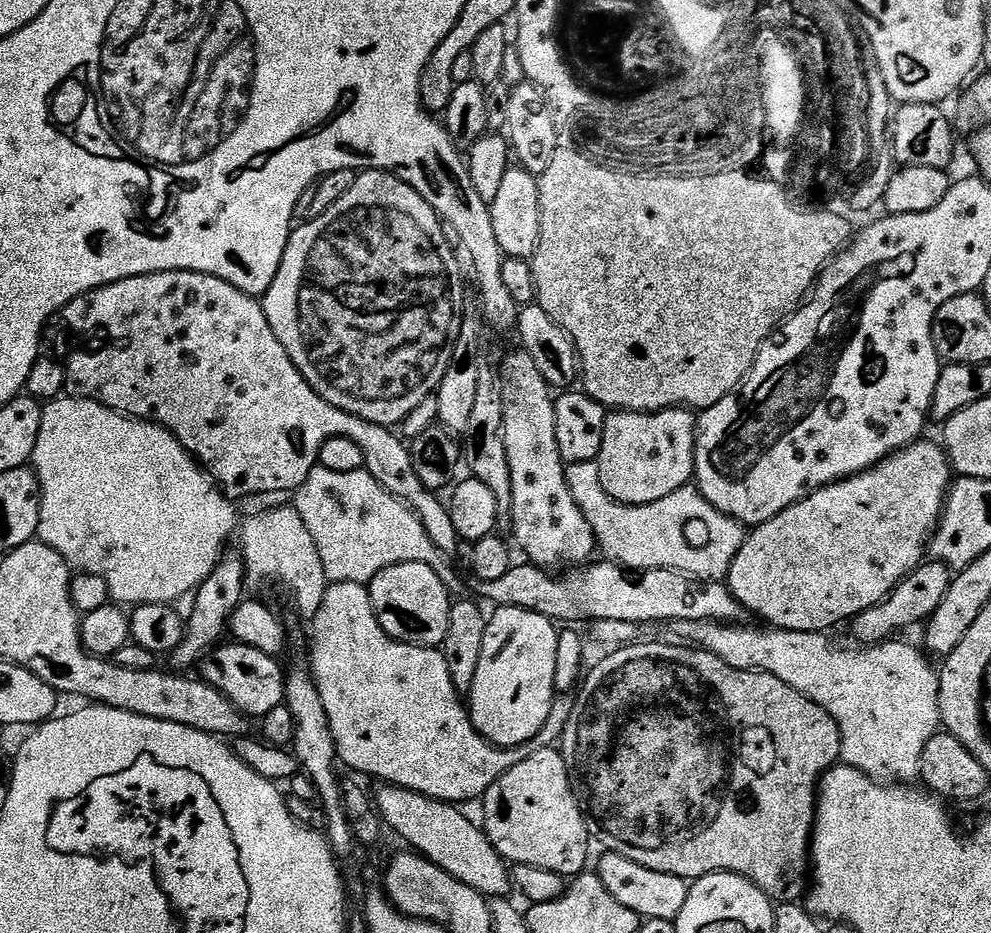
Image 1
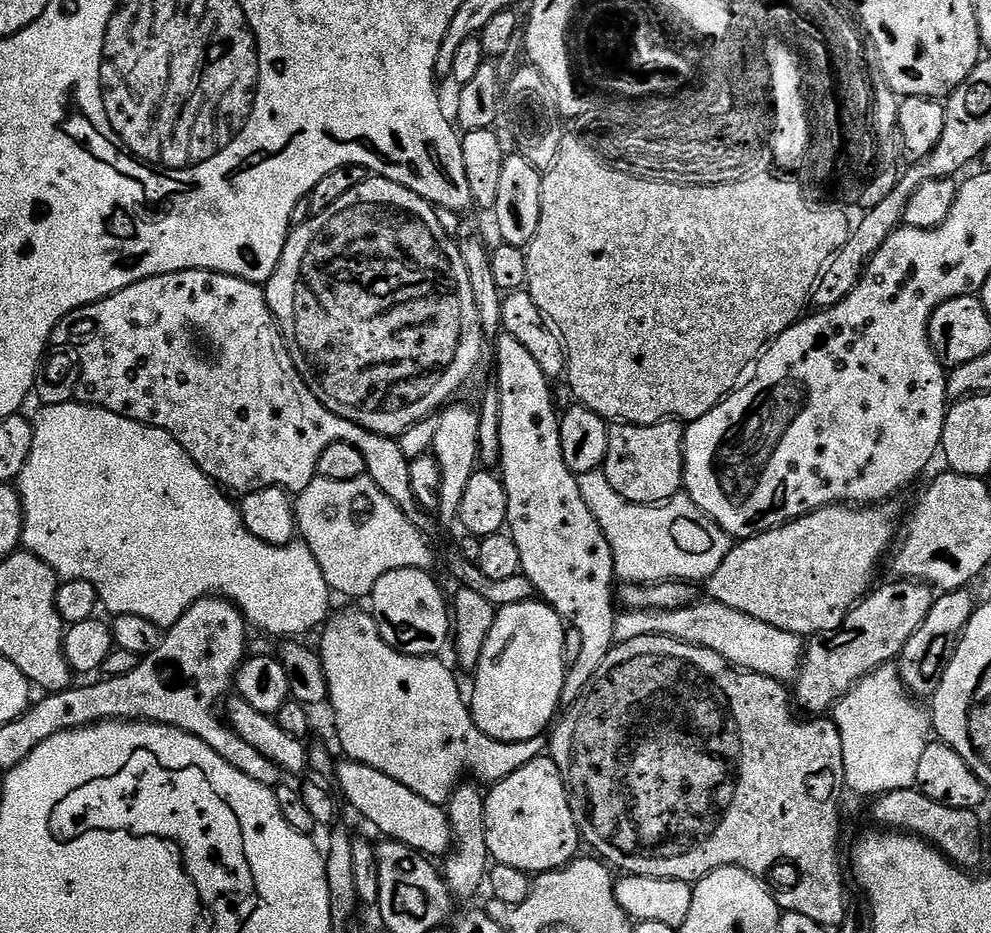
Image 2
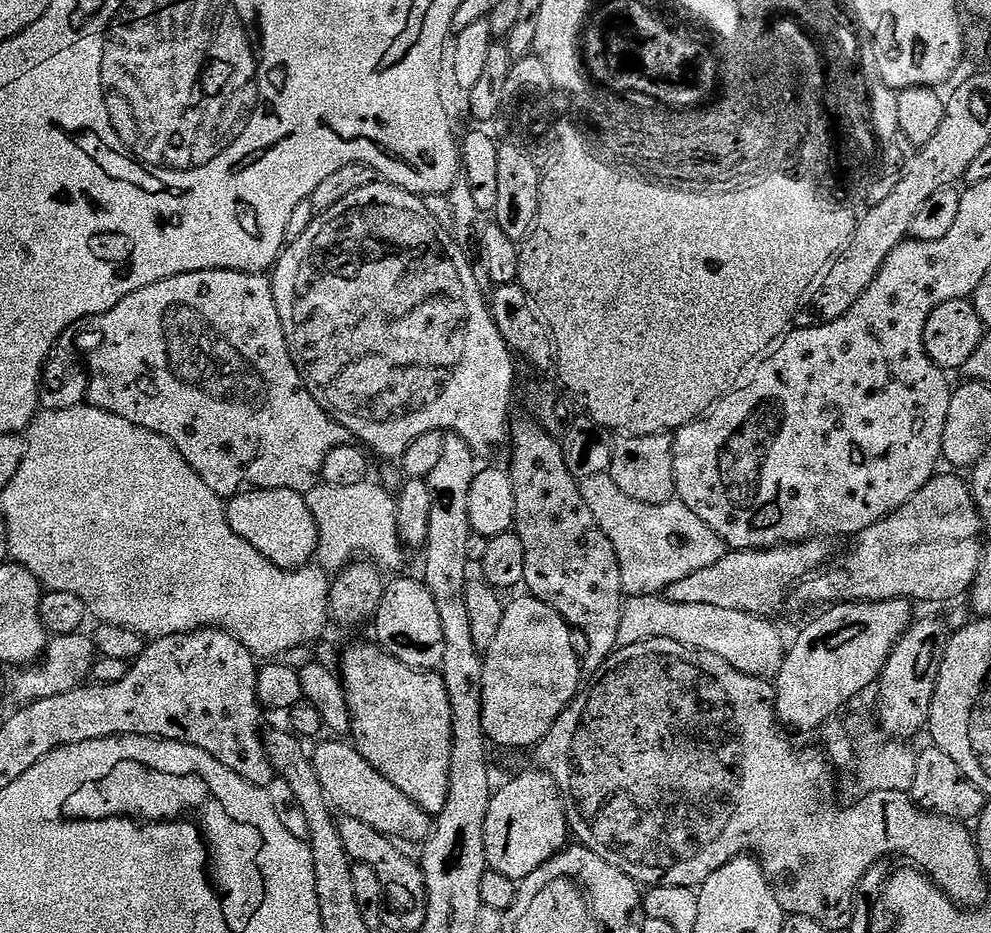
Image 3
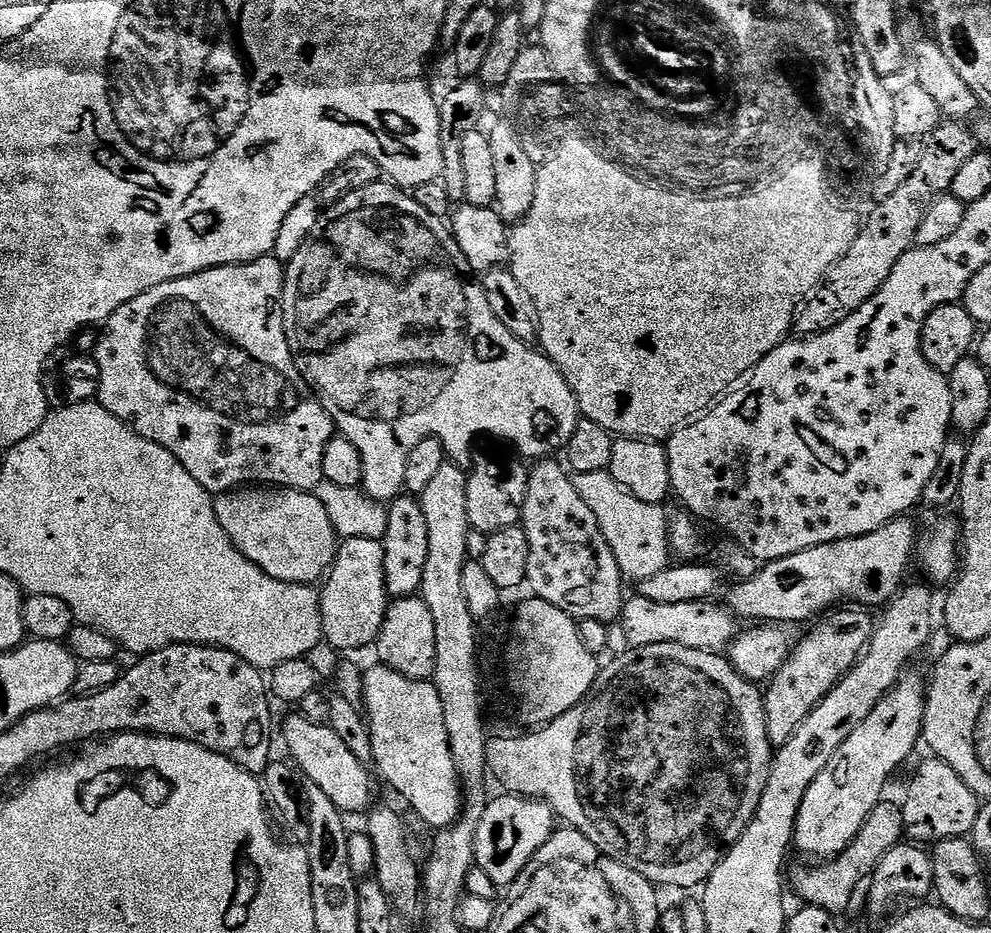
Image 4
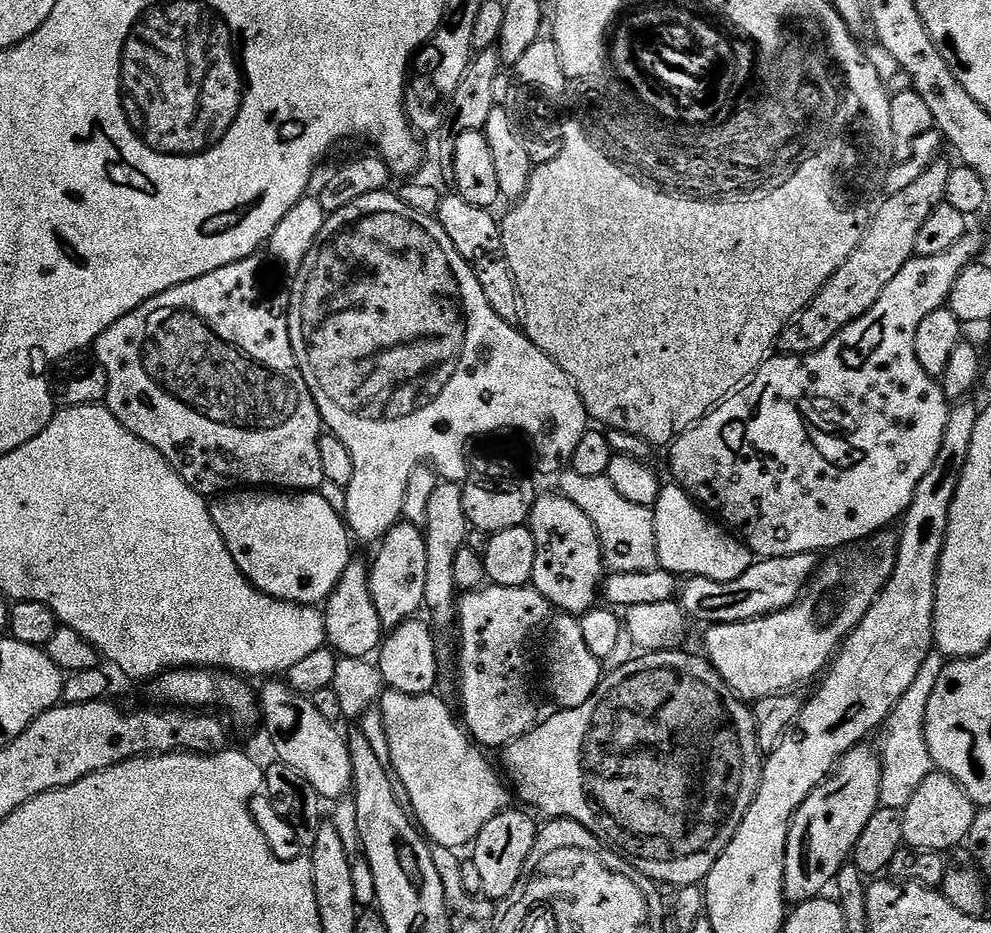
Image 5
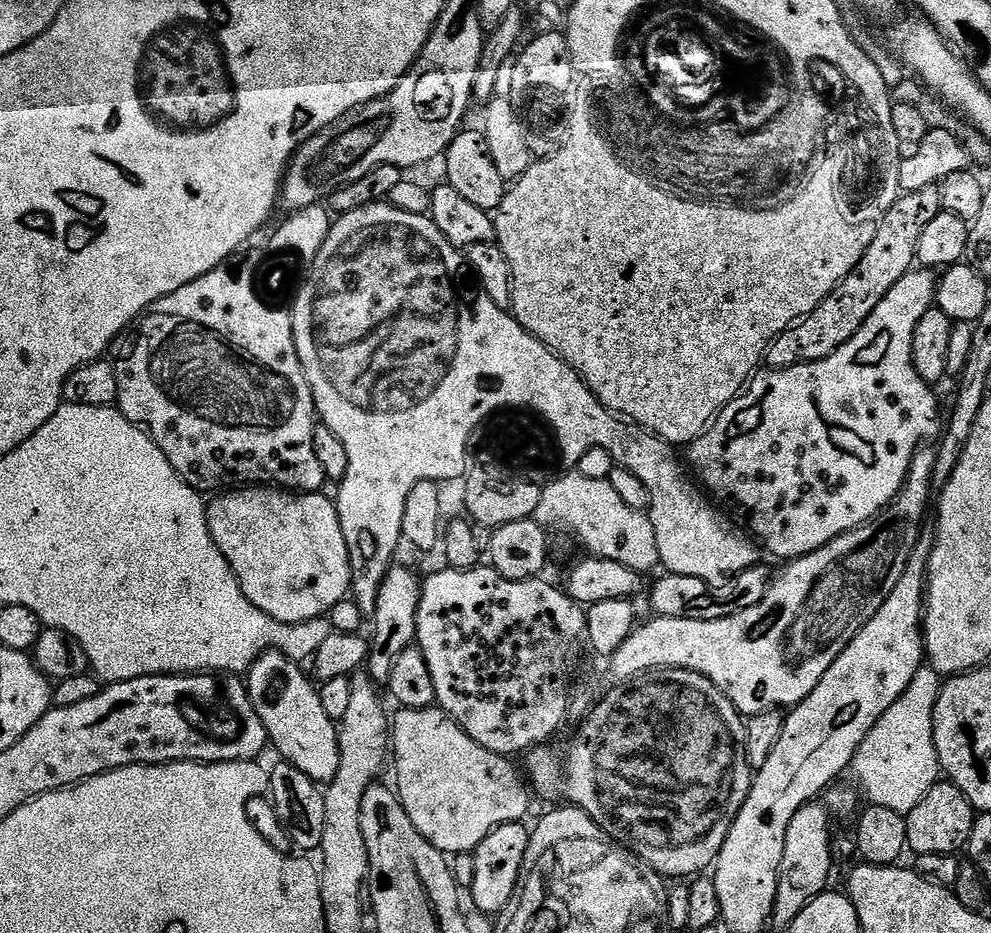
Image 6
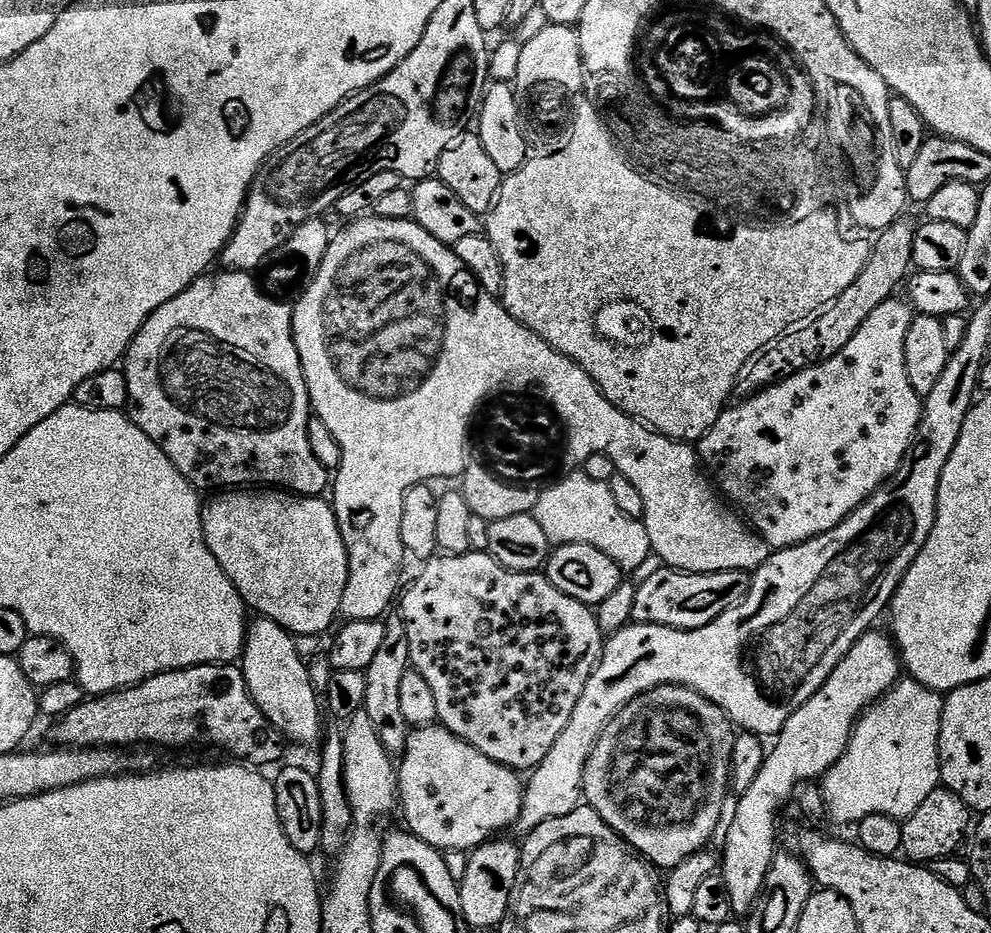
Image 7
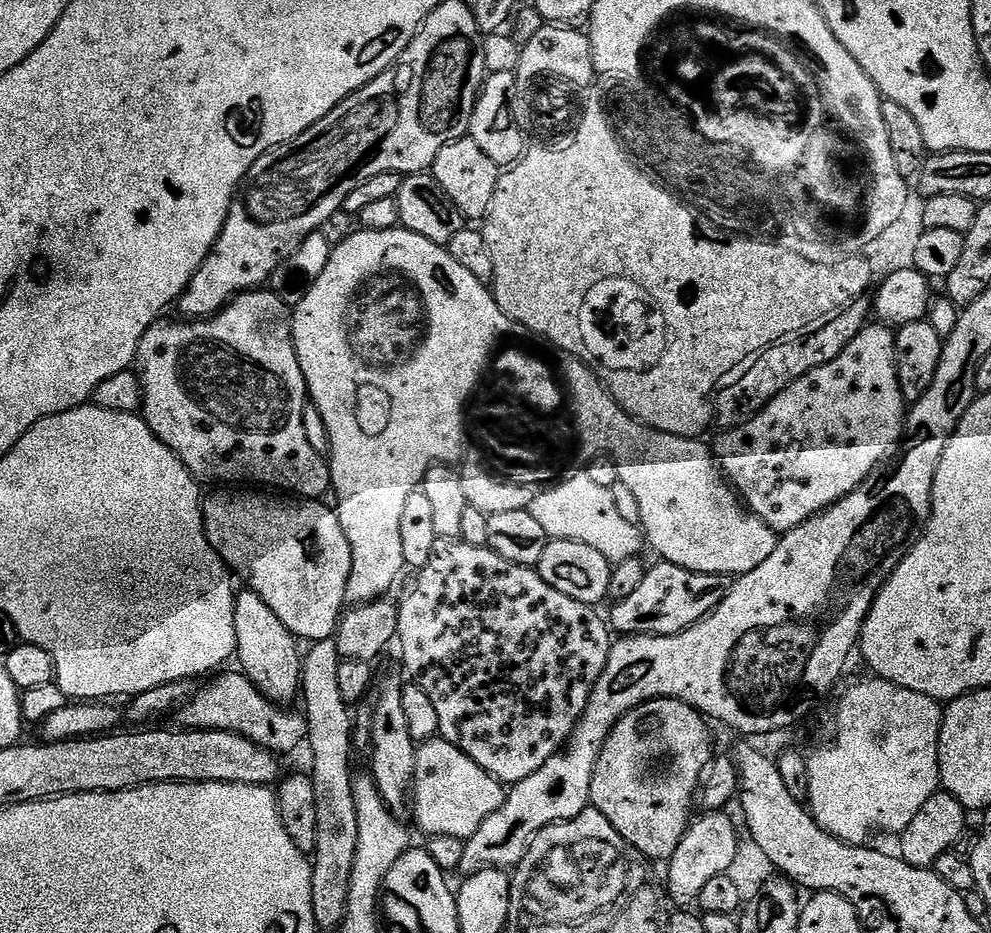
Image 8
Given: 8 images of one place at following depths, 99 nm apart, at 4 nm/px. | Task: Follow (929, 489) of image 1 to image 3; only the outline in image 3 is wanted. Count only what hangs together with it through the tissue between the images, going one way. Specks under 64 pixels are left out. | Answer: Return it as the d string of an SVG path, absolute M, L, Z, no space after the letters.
M813 538L799 544L785 544L767 550L728 550L722 559L714 562L714 566L706 566L706 570L686 574L686 578L664 589L662 595L670 602L722 606L722 610L742 610L756 616L772 618L775 617L775 612L783 610L788 591L792 587L793 591L809 573L819 569L829 559L828 548L824 543L823 539Z

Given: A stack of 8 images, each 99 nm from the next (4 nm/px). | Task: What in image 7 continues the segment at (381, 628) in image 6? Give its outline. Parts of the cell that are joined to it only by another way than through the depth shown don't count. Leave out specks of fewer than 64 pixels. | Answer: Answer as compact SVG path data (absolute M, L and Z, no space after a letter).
M392 614L387 617L384 624L386 638L382 641L382 647L379 648L378 654L374 657L374 662L363 672L366 678L366 702L364 703L364 712L374 722L374 731L377 732L378 738L382 741L382 746L394 757L403 757L406 750L406 742L410 726L406 722L406 717L402 715L400 708L400 684L402 678L410 670L410 661L408 651L410 642L406 634L406 626L399 615Z

